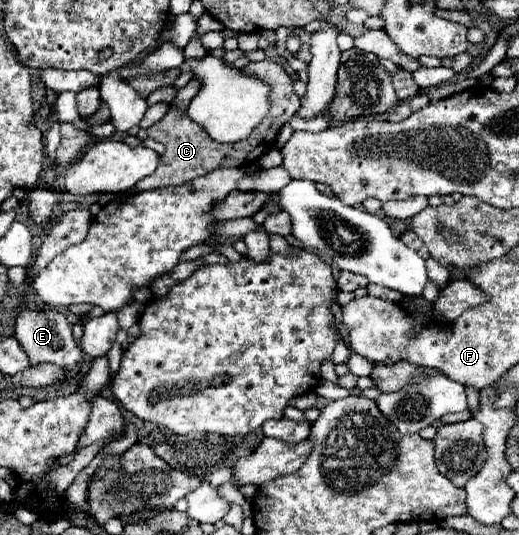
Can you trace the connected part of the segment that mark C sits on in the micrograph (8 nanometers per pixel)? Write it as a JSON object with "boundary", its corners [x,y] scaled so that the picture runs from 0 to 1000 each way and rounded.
{"boundary":[[[501,114],[501,118],[482,118],[474,125],[474,133],[497,140],[505,151],[520,155],[524,159],[524,204],[520,211],[505,222],[505,230],[486,245],[486,252],[470,264],[459,264],[459,267],[420,267],[412,260],[405,260],[405,252],[397,252],[397,245],[389,241],[389,234],[374,230],[362,215],[358,215],[358,200],[366,193],[366,185],[378,178],[385,155],[378,151],[366,151],[355,166],[347,166],[335,181],[335,189],[328,193],[324,200],[324,211],[301,226],[293,237],[285,237],[285,256],[293,256],[297,264],[308,264],[316,267],[320,282],[316,290],[308,293],[308,308],[304,316],[297,320],[297,327],[285,327],[281,335],[274,335],[258,353],[262,357],[277,357],[277,353],[304,353],[304,350],[331,350],[331,346],[351,346],[351,342],[362,342],[378,331],[389,331],[420,312],[478,312],[486,308],[497,293],[505,293],[513,282],[520,282],[528,271],[532,271],[532,256],[536,256],[536,245],[547,230],[559,226],[559,219],[574,207],[578,200],[578,181],[566,174],[566,151],[559,144],[559,136],[536,121],[536,118],[524,118],[524,114]]]}

